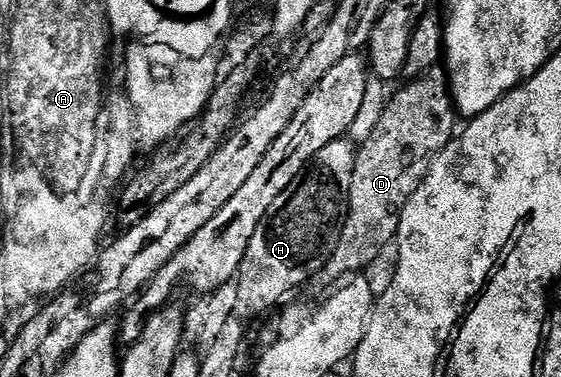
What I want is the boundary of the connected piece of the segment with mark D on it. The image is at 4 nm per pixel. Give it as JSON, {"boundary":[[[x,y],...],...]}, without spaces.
{"boundary":[[[438,67],[425,73],[422,77],[412,78],[397,94],[385,101],[380,114],[375,117],[369,133],[369,138],[362,143],[361,149],[356,150],[353,159],[353,174],[349,188],[349,207],[345,210],[343,231],[339,235],[339,243],[330,255],[329,261],[324,265],[315,278],[316,284],[336,286],[342,279],[350,275],[357,275],[360,269],[373,265],[377,256],[385,248],[394,244],[401,212],[406,203],[415,195],[415,191],[423,183],[431,163],[449,146],[455,136],[453,124],[459,121],[455,112],[453,94],[449,88],[447,73],[444,68]]]}

